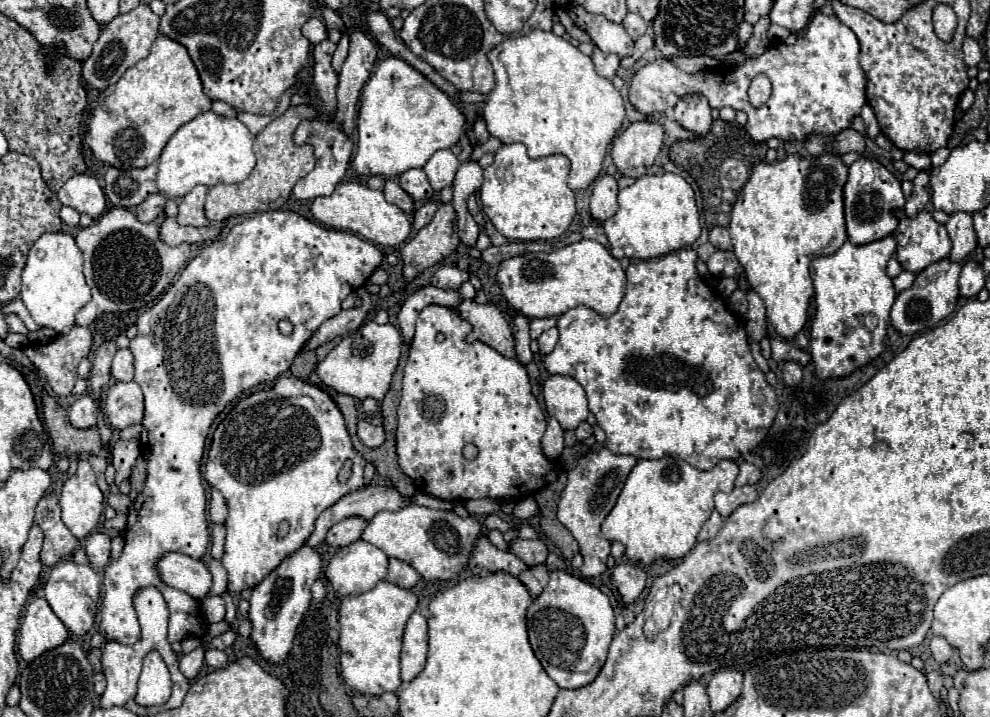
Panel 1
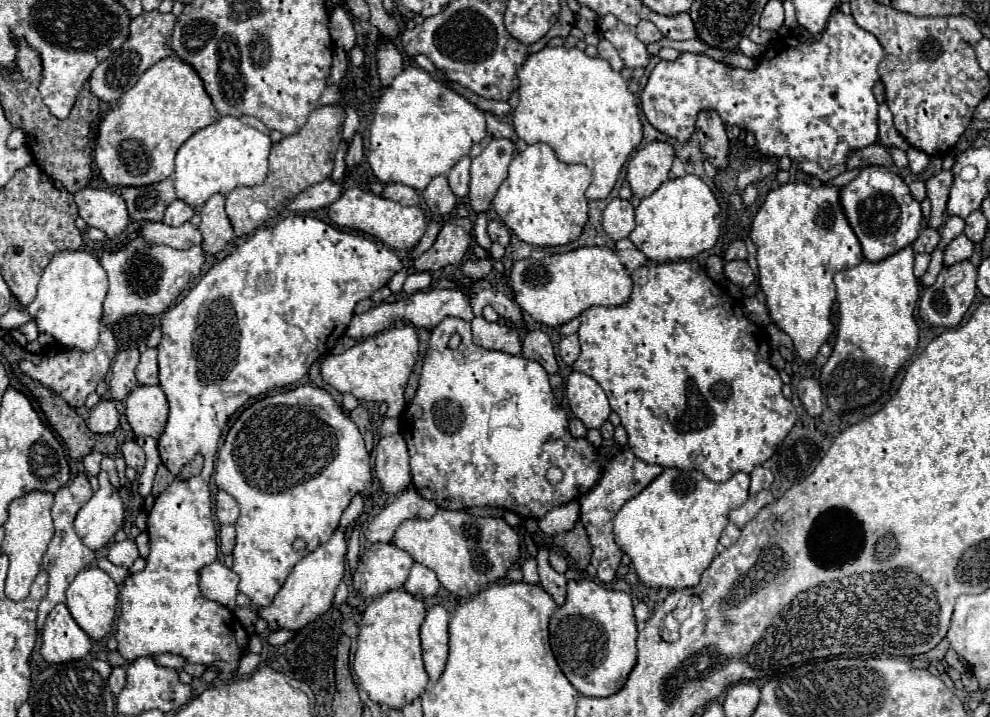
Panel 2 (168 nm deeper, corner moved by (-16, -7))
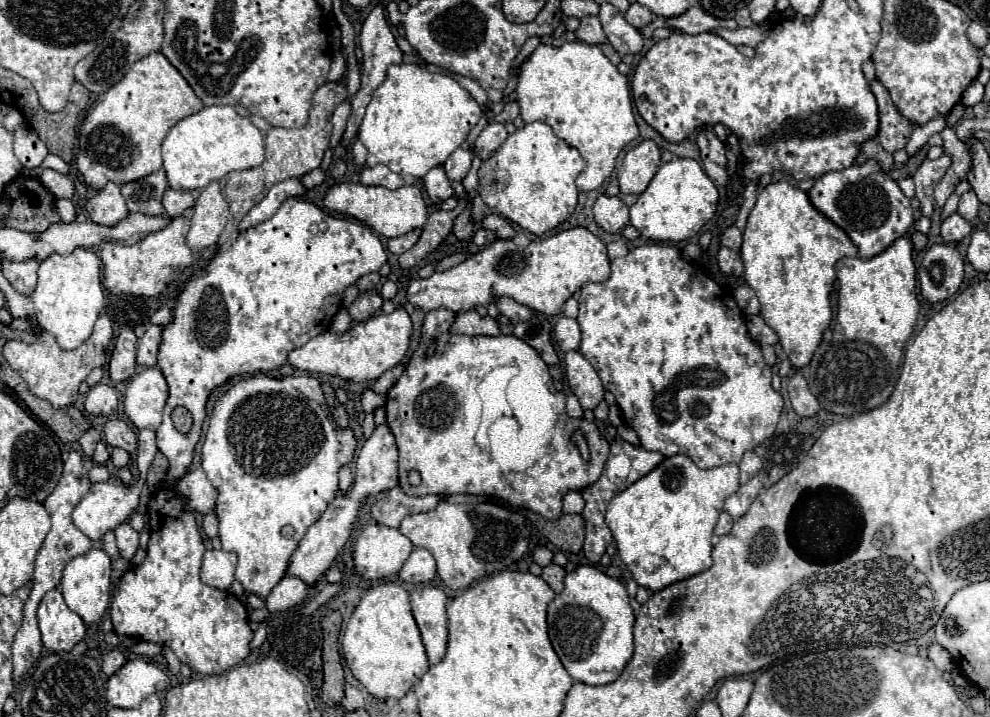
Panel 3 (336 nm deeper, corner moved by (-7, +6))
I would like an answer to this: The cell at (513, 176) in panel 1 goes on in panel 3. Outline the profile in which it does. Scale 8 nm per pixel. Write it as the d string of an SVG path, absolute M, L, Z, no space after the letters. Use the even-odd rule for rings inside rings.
M531 122L515 130L489 160L481 162L477 192L495 214L541 236L573 214L579 194L575 178L583 168L585 160L575 148L557 138L545 122Z

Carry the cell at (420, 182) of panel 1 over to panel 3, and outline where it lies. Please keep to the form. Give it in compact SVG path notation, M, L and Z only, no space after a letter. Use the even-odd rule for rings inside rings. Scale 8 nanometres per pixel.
M435 166L431 168L425 176L423 176L423 188L427 192L427 196L431 198L433 204L441 204L443 200L451 198L453 196L453 186L451 186L451 180L447 178L445 170L441 166Z

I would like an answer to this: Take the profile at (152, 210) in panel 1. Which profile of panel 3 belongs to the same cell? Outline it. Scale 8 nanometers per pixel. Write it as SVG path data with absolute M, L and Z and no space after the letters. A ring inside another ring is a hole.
M167 188L167 194L163 196L163 208L167 212L167 216L175 218L175 216L181 216L185 208L193 206L193 196L189 190L173 190L173 188Z

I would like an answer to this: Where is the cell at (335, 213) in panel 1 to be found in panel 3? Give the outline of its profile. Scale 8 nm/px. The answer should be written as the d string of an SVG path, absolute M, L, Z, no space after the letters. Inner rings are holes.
M341 182L341 184L331 186L327 196L323 198L323 204L331 212L339 212L339 214L361 220L363 224L373 228L377 234L383 234L385 238L403 236L413 228L423 228L423 224L427 220L427 206L425 206L423 194L417 186L403 186L399 190L387 190L383 186Z

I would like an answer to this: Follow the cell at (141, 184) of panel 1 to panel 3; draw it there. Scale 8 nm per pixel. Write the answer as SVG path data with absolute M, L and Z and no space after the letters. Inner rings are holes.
M159 170L159 172L145 176L145 178L123 184L121 194L123 194L127 208L131 212L159 216L159 214L165 214L165 210L161 206L161 196L165 192L165 186L167 186L165 170Z

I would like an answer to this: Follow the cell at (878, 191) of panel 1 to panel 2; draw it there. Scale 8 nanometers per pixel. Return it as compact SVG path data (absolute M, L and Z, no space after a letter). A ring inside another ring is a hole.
M864 167L854 181L842 187L840 205L862 245L864 257L870 263L878 263L888 255L912 245L922 229L920 203L910 195L908 185L886 167Z

